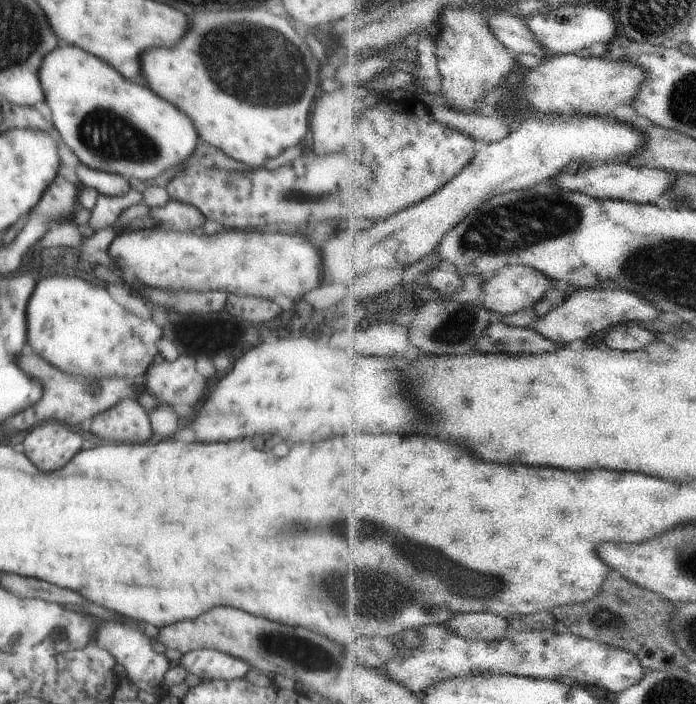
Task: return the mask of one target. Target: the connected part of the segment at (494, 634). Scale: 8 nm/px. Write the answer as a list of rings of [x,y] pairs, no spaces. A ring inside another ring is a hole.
[[[460,614],[449,620],[446,626],[468,640],[494,642],[502,639],[510,629],[510,619],[496,614]]]

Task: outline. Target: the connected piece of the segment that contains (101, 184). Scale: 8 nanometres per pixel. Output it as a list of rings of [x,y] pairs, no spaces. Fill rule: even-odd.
[[[80,162],[75,168],[78,170],[76,174],[78,174],[78,178],[82,180],[84,186],[96,188],[104,196],[121,197],[131,189],[129,180],[126,180],[124,176],[108,174],[108,172],[98,172],[98,170],[92,170],[92,167],[88,168]]]

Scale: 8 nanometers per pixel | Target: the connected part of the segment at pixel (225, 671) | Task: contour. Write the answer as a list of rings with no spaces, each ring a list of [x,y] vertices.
[[[209,648],[196,649],[183,654],[180,665],[184,666],[189,674],[199,676],[203,680],[244,678],[252,671],[245,660]]]

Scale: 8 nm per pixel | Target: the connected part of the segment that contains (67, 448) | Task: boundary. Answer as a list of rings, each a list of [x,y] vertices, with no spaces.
[[[58,421],[36,425],[24,438],[22,446],[26,456],[38,464],[40,470],[62,468],[80,448],[82,431]]]

